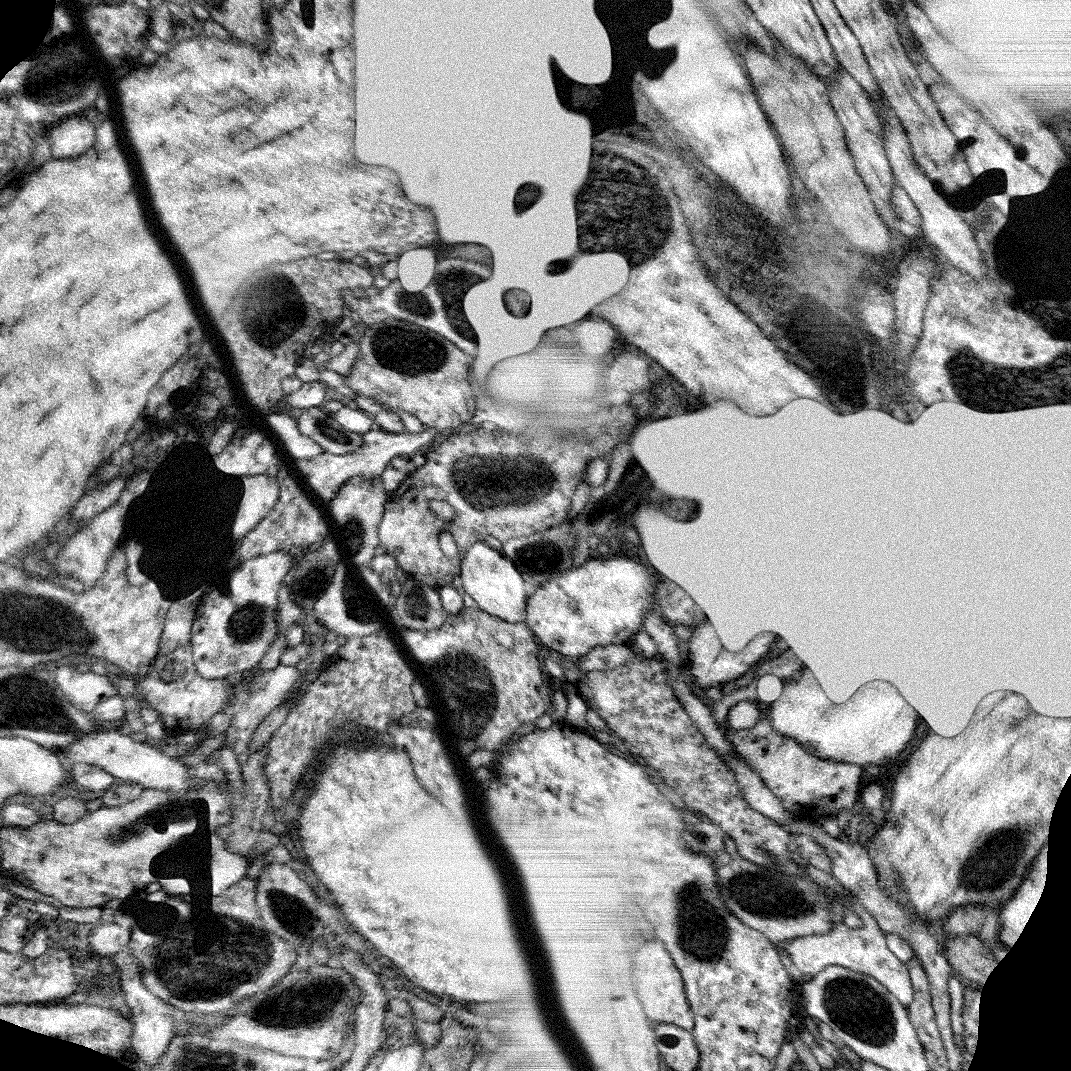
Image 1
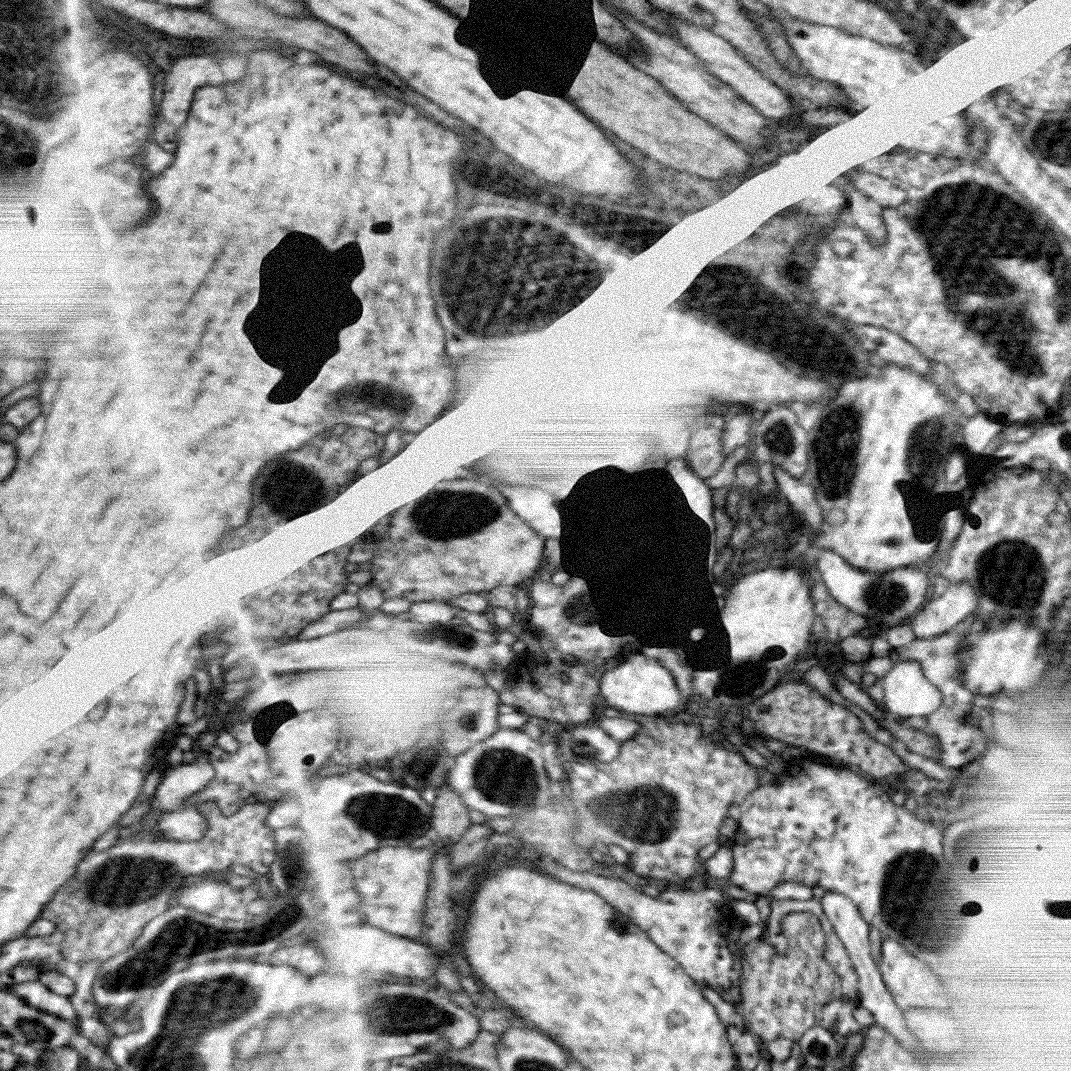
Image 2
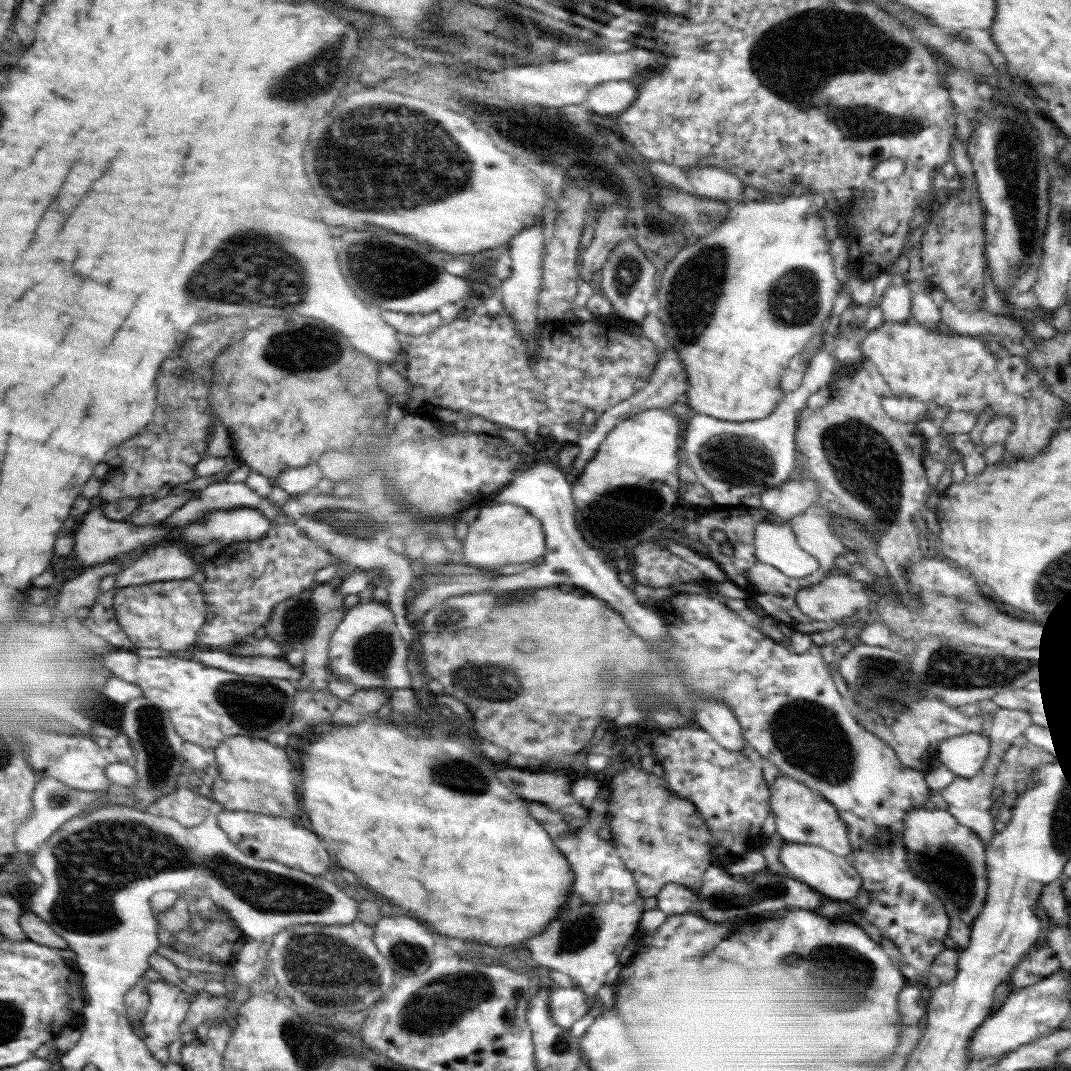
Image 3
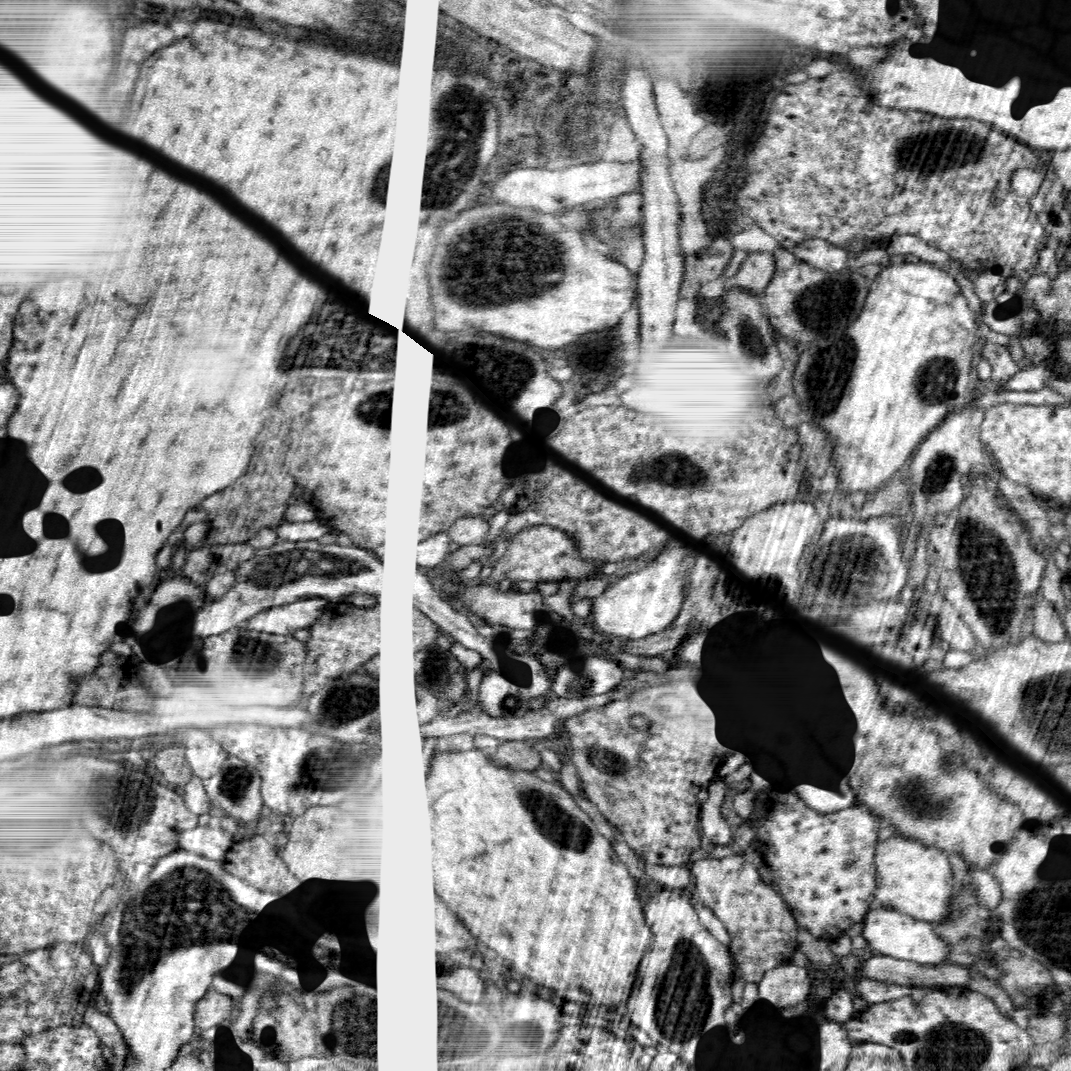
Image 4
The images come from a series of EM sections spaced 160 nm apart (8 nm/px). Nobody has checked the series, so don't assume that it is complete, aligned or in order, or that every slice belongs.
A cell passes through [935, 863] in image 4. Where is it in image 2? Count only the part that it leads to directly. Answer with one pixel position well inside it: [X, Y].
[908, 980]

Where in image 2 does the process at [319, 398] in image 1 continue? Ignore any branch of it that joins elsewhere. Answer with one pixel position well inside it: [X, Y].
[335, 621]

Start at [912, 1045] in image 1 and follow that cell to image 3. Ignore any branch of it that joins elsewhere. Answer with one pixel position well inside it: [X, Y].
[964, 755]

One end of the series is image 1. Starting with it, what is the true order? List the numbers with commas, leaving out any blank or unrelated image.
1, 2, 3, 4

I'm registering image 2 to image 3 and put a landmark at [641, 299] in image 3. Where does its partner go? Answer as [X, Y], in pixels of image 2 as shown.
[797, 438]

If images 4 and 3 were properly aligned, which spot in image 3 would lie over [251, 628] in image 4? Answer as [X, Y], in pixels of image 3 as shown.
[156, 570]

